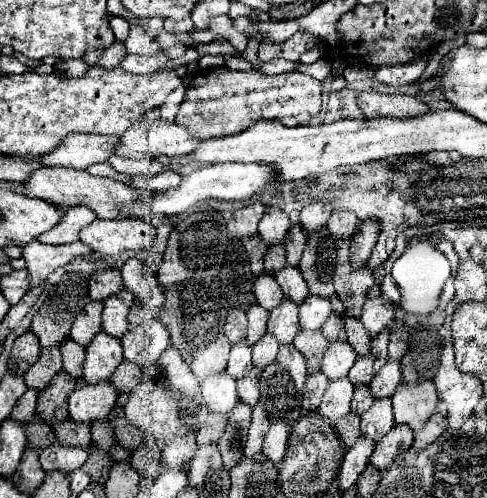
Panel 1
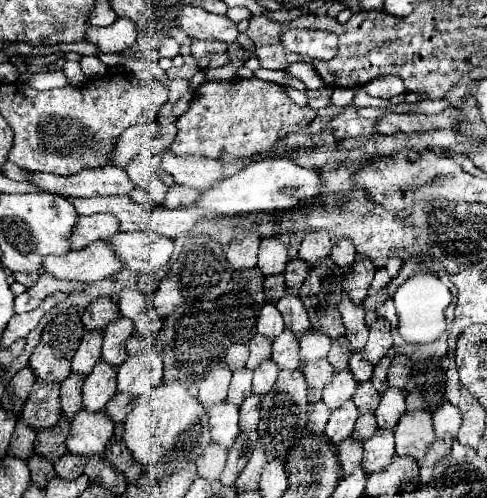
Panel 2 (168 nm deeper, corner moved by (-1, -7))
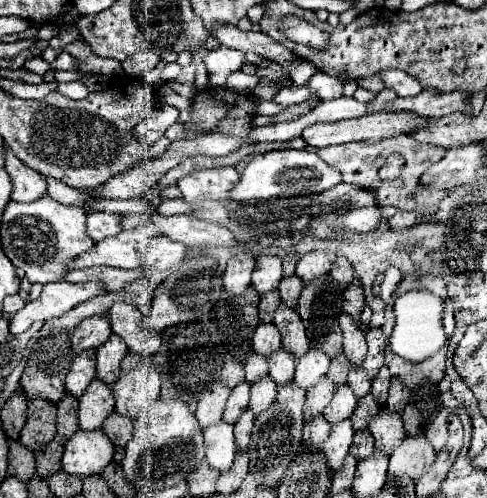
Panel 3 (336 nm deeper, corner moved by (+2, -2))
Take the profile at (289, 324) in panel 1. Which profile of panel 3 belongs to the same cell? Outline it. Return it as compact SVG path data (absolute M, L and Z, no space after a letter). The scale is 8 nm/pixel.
M280 348L278 352L270 354L268 358L268 364L270 364L270 378L280 386L280 384L286 384L294 378L294 368L296 368L296 360L284 350Z

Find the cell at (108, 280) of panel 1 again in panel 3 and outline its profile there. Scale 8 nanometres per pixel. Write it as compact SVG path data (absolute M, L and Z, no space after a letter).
M102 316L86 318L74 332L72 332L72 350L76 354L92 348L100 348L106 338L110 338L110 322Z

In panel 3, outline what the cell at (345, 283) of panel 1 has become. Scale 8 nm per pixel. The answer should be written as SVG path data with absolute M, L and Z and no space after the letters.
M348 314L340 316L340 328L342 328L342 336L344 336L344 354L350 360L350 364L360 366L366 358L366 340L364 340L364 332L354 326L352 318L348 318Z

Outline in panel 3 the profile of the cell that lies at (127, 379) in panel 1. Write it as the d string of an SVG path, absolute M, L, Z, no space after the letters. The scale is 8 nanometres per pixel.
M114 412L114 446L124 448L132 438L132 420Z

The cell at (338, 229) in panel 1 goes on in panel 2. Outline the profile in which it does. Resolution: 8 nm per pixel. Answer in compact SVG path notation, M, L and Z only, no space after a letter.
M337 239L333 249L331 249L331 259L339 265L339 267L349 267L355 259L357 259L357 251L353 247L353 241L351 239Z

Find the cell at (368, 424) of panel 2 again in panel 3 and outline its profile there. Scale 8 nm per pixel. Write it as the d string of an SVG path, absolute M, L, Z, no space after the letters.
M360 430L358 434L354 434L354 442L350 448L350 454L360 462L364 458L368 458L374 452L374 440L372 434L368 430Z

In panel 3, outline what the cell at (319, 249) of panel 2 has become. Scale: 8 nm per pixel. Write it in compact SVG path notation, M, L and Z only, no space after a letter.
M320 250L308 252L308 254L304 254L298 260L298 264L296 264L296 276L304 284L310 284L312 280L328 274L330 272L330 266L332 266L332 262L330 262L330 258L328 258L326 252L320 252Z

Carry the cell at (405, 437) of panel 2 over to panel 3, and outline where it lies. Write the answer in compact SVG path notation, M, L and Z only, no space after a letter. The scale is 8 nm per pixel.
M406 436L390 456L388 474L394 478L408 476L412 480L418 480L432 466L434 458L436 452L432 450L426 436Z

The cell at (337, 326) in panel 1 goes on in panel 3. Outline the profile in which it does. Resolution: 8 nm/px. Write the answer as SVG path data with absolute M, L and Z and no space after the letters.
M340 354L338 358L332 360L328 378L334 382L334 386L340 386L340 384L346 384L348 382L348 370L350 370L350 366L352 364L344 358L344 354Z

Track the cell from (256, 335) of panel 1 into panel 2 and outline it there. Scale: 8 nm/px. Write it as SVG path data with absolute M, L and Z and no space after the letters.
M255 335L251 341L249 341L249 359L247 359L247 365L249 369L255 369L259 363L263 363L267 357L271 357L271 339L265 339L263 335Z

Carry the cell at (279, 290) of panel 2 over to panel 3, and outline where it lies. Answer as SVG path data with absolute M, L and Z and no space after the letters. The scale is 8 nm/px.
M278 292L262 296L262 300L260 300L260 320L262 322L272 322L274 320L274 310L276 310L278 304L280 304Z

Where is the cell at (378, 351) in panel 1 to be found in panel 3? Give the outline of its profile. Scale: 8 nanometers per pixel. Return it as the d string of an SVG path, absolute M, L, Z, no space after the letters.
M380 368L378 376L372 380L372 396L378 402L378 406L386 406L386 396L388 396L388 386L390 386L390 372L388 368Z

